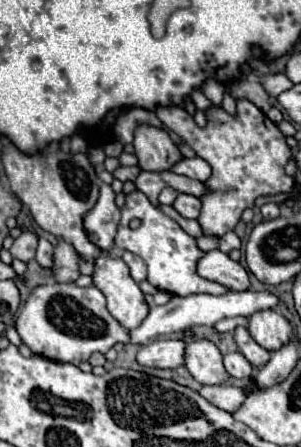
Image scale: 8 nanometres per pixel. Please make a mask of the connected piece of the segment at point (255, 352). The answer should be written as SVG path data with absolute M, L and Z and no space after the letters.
M237 327L235 329L235 341L237 341L239 351L245 355L245 359L253 367L261 367L271 359L271 353L253 341L253 337L247 331L247 327Z

